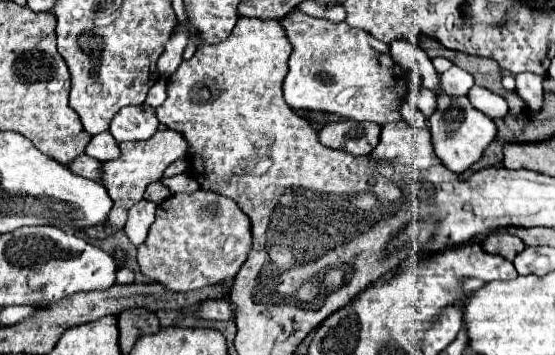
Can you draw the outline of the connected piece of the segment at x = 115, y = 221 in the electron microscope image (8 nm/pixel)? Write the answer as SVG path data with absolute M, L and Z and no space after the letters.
M158 130L152 138L142 140L142 142L122 142L120 144L120 158L104 162L104 176L102 176L102 184L106 186L110 198L114 200L114 208L110 212L110 218L104 226L92 226L88 230L84 230L90 238L106 238L110 234L114 234L116 230L120 230L126 222L126 212L144 198L144 190L150 182L158 182L164 176L164 170L174 162L174 158L168 156L180 156L184 158L190 150L190 146L186 146L186 140L182 138L182 134L174 132L174 130Z

